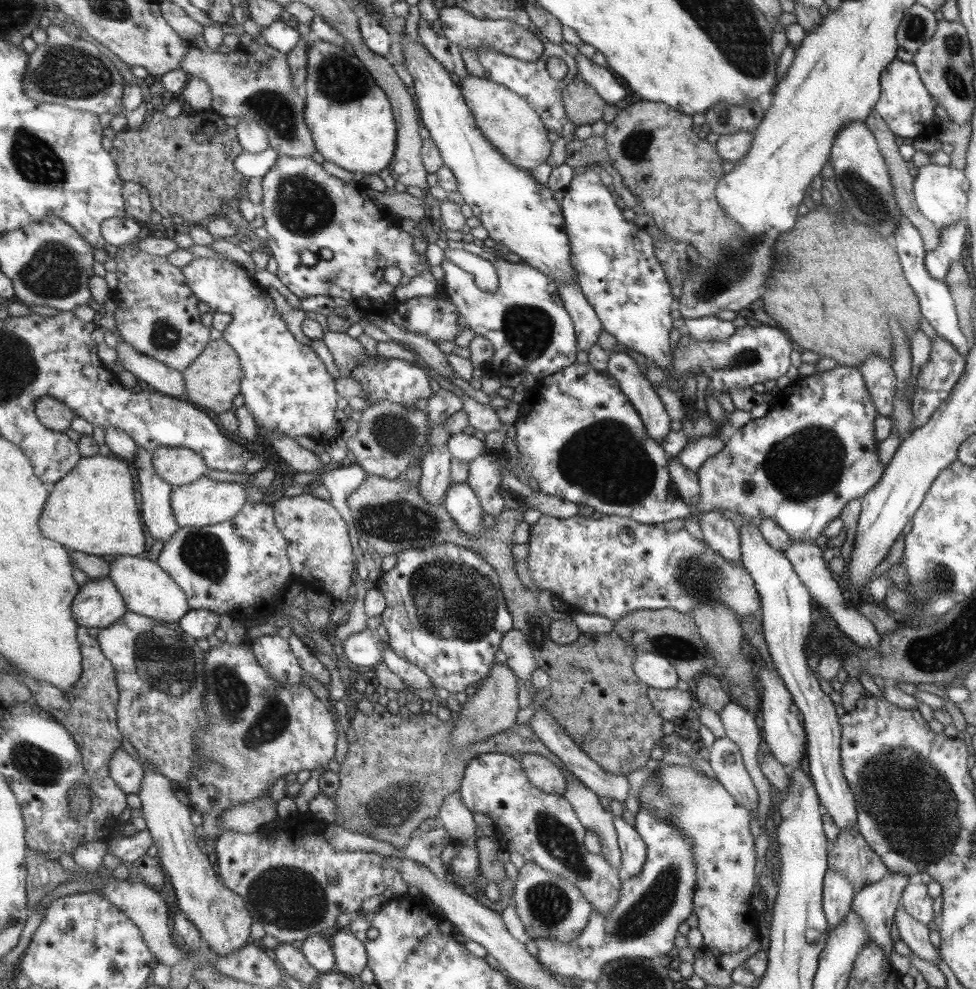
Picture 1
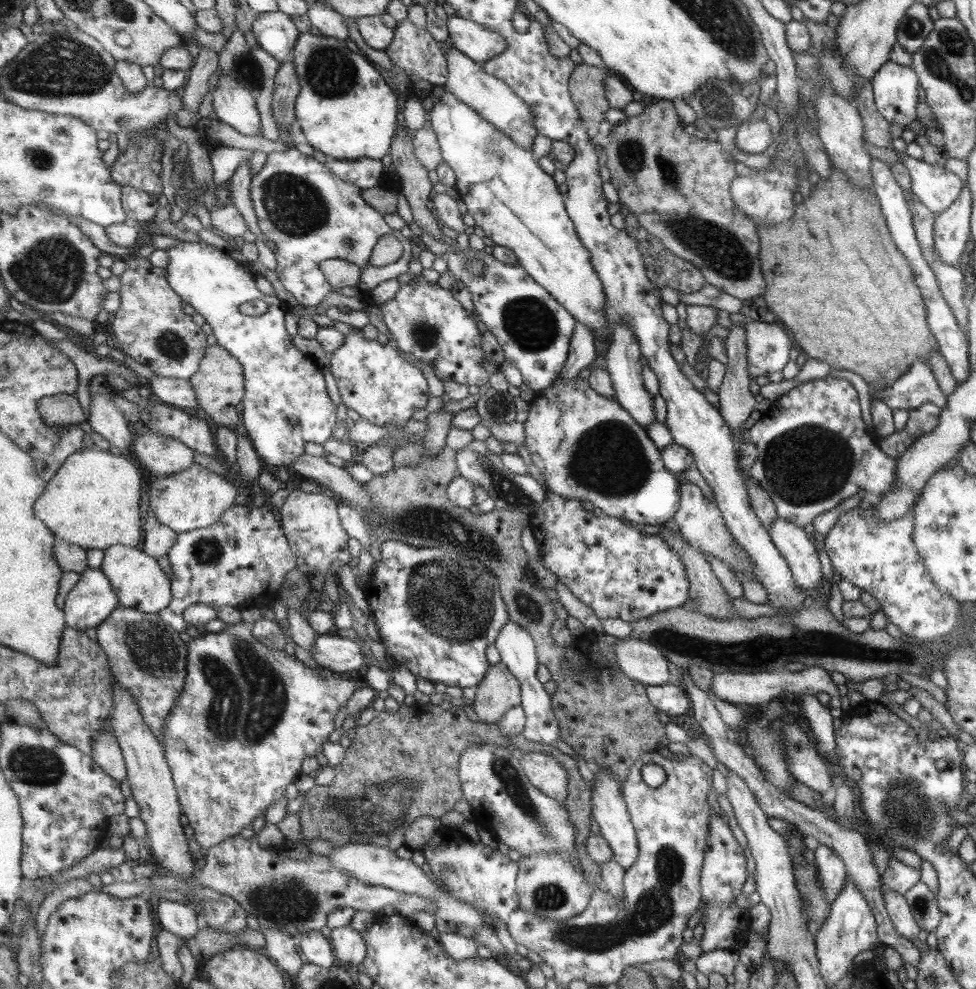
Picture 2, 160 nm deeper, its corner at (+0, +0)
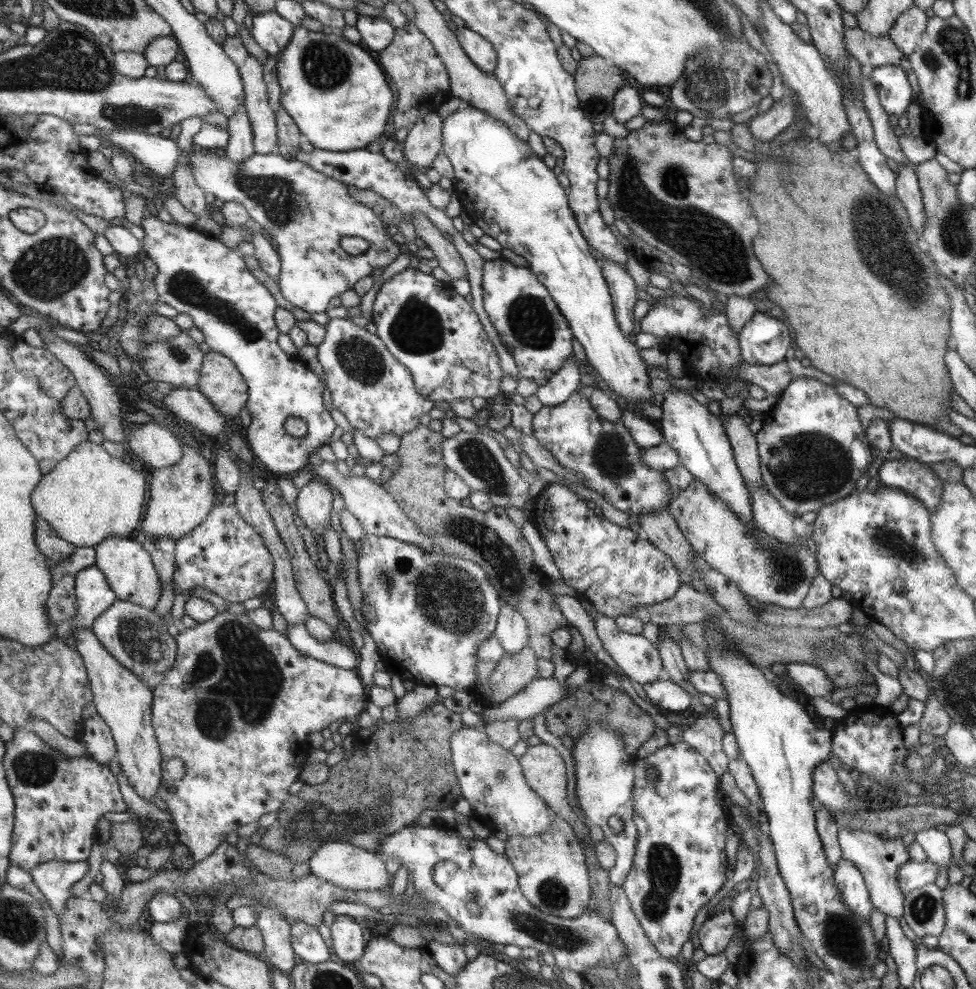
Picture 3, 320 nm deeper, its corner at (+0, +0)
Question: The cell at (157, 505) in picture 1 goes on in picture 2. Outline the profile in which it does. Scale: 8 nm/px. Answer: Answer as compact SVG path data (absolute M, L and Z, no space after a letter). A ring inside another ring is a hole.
M150 505L145 521L145 539L145 545L143 546L144 552L149 553L149 556L157 560L161 556L168 556L169 551L175 547L178 540L176 530L159 522Z

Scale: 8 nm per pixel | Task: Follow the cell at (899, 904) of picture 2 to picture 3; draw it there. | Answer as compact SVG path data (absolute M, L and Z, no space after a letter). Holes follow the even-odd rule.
M841 828L837 831L840 851L842 855L840 858L852 861L864 878L864 884L867 886L869 897L872 900L872 909L879 910L885 916L900 920L903 916L903 902L904 894L900 893L898 888L897 871L901 864L908 861L907 851L905 850L903 843L901 843L901 837L890 838L885 841L881 841L880 837L870 833L869 831L860 831L850 828Z

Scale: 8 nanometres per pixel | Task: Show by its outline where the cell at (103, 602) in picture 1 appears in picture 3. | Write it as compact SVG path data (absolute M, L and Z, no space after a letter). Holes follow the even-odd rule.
M96 564L76 574L76 593L79 599L77 614L69 622L62 622L57 630L59 636L65 636L70 644L74 642L75 630L81 627L91 629L96 618L118 601L108 577Z

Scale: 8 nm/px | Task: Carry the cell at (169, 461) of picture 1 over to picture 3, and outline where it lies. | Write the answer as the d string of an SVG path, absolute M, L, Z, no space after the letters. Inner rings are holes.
M156 423L135 425L133 429L129 430L128 438L131 451L138 460L143 462L146 466L154 470L175 466L183 459L185 446L179 444L179 440L175 438L173 432L169 432L167 428L159 426Z

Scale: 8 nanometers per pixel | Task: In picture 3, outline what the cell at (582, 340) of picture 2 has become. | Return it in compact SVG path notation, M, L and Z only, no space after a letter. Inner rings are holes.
M571 357L565 364L555 373L547 384L538 386L534 394L542 407L555 407L565 402L575 388L579 386L579 377L582 373L583 364L575 364L571 361Z

